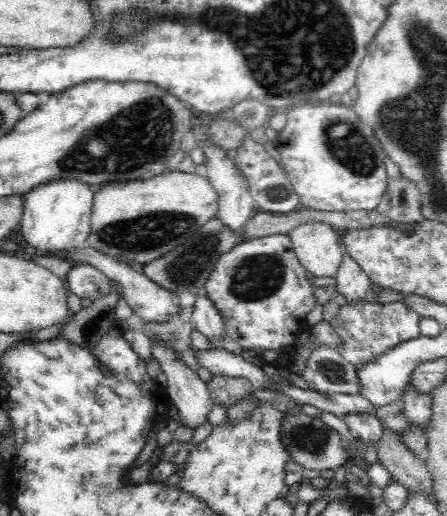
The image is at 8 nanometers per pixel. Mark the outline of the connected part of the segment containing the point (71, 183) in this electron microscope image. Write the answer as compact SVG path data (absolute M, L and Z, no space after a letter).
M55 179L31 189L24 200L19 233L25 244L36 250L36 254L59 255L69 249L88 245L94 203L94 192L89 185L75 179Z

